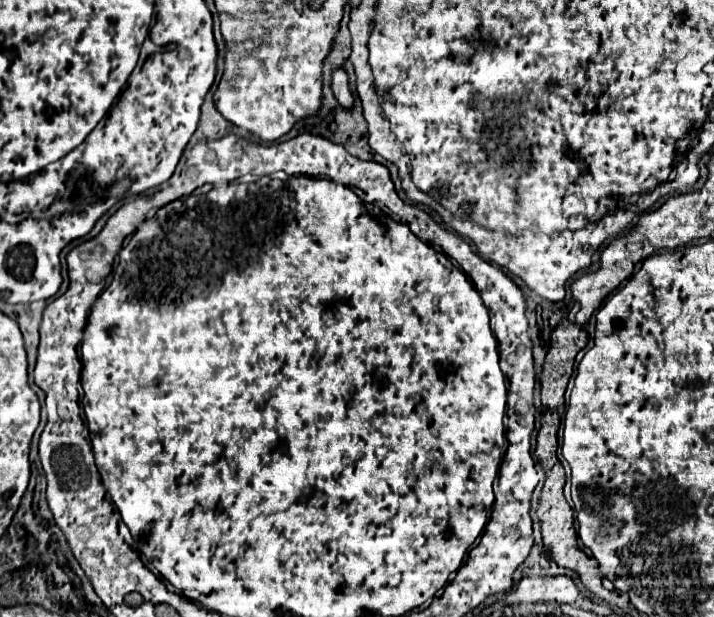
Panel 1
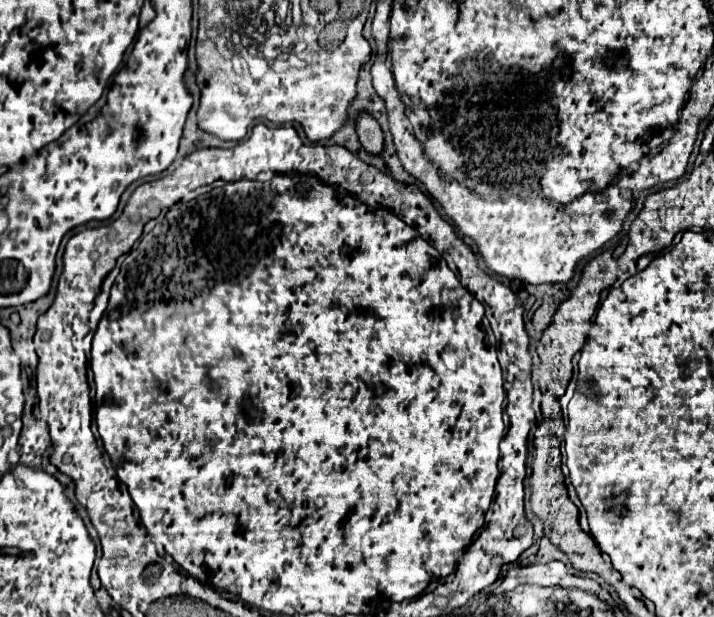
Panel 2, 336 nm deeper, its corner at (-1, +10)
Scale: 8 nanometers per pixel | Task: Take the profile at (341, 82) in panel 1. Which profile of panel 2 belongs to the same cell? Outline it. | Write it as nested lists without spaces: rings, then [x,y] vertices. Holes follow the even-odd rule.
[[[362,111],[356,115],[356,133],[358,133],[358,139],[362,143],[362,147],[368,151],[368,153],[380,153],[382,151],[382,143],[384,143],[384,137],[382,137],[382,129],[378,125],[378,121]]]

